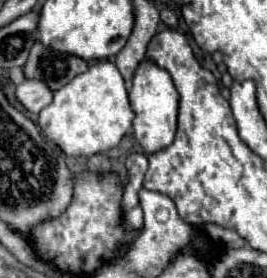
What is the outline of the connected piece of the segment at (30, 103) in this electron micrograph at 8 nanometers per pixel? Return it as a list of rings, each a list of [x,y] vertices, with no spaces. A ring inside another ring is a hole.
[[[24,80],[16,86],[16,100],[28,110],[28,112],[40,112],[44,106],[52,102],[52,90],[44,86],[44,82],[36,80]]]

